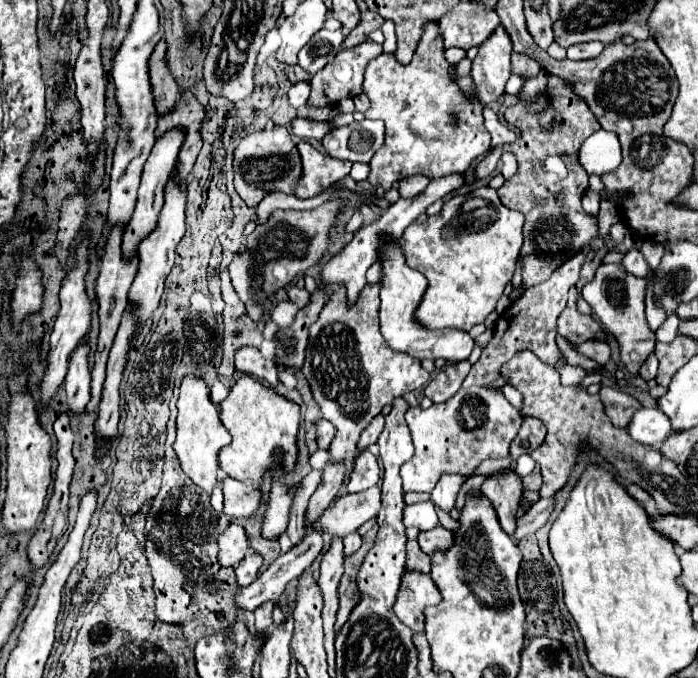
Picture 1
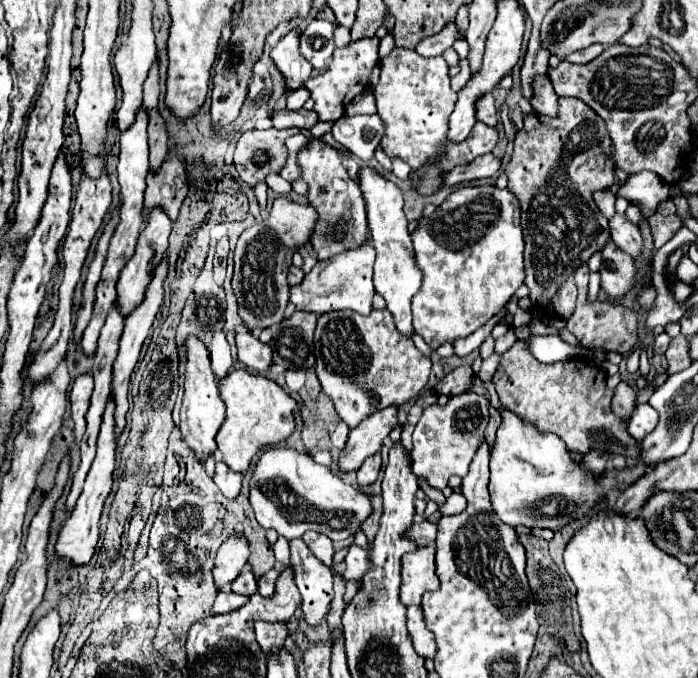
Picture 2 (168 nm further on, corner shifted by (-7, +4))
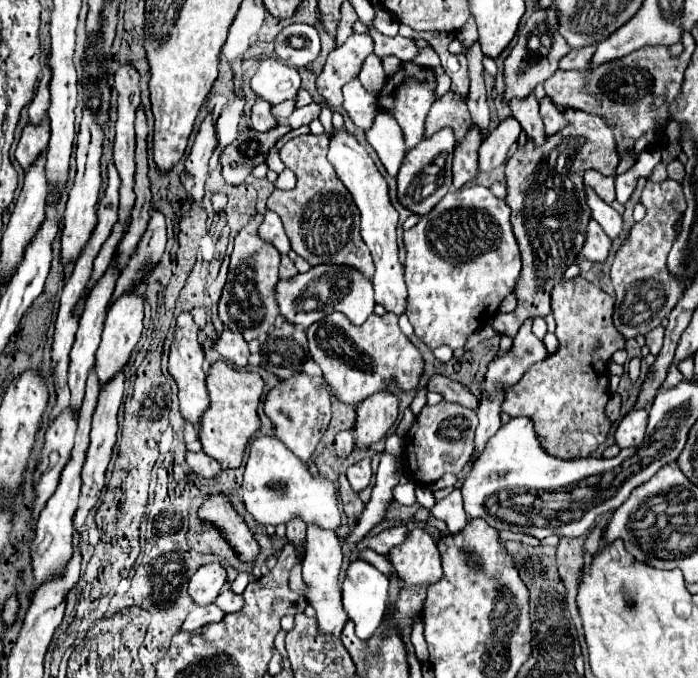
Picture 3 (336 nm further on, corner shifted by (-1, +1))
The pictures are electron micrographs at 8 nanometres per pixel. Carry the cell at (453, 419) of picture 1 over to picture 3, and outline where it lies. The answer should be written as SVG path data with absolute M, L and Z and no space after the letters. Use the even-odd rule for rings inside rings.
M442 401L434 407L424 405L406 435L406 463L412 479L420 485L428 485L438 481L444 473L460 475L466 463L470 461L476 427L478 427L476 413L458 403Z

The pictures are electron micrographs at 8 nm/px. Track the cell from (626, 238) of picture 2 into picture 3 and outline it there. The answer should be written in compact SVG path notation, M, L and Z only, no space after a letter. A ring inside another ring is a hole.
M586 187L586 203L592 209L592 217L600 223L606 235L612 241L618 239L618 235L622 233L622 217L610 205L606 205L598 195L594 195L594 191L590 191L588 187Z

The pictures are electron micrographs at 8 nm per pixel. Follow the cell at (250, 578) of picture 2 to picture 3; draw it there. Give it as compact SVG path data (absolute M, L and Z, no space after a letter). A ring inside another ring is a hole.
M224 589L218 599L216 599L216 605L222 607L224 613L234 613L238 609L242 609L242 595L230 591L230 589Z

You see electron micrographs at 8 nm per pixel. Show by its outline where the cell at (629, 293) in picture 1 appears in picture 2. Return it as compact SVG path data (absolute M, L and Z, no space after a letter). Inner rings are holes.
M610 240L602 250L602 288L608 292L608 300L618 300L632 288L632 276L636 274L634 260L616 248Z

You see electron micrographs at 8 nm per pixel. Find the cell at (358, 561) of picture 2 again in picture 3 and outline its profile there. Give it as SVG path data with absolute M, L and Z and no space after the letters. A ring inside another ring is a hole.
M356 559L350 563L344 583L342 583L342 603L344 609L348 613L348 617L356 623L356 635L360 639L368 639L376 627L380 625L384 611L386 611L386 601L388 601L388 577L384 573L380 573L374 565Z

